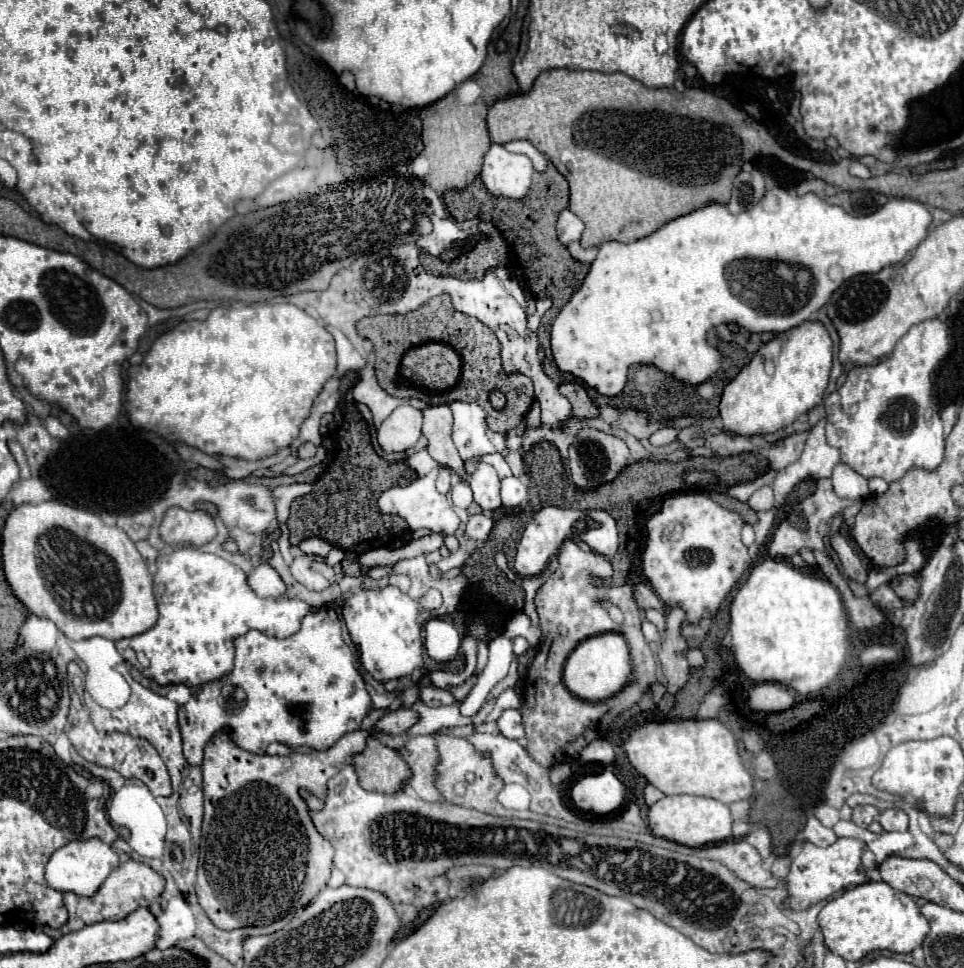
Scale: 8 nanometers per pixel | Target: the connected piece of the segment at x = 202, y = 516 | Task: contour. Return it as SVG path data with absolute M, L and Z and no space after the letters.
M174 506L174 508L166 510L166 514L158 526L158 534L166 544L202 546L202 544L208 544L210 540L214 540L218 530L216 530L214 518L208 512L204 512L204 510L190 512L190 510L182 510L182 508Z

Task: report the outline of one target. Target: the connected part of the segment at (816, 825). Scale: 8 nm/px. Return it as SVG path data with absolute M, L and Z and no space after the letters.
M814 816L808 818L806 826L804 826L802 832L800 832L800 838L806 840L806 842L812 842L812 844L816 844L816 846L830 846L830 844L834 844L834 842L838 840L836 834L832 832L832 828L822 826L820 820L816 820Z

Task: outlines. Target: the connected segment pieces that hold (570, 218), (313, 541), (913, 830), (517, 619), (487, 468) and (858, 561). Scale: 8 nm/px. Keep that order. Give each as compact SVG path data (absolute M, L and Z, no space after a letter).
M562 210L558 216L556 230L558 230L558 240L566 246L574 240L580 240L582 230L584 230L584 222L578 216L574 216L570 210Z
M309 538L299 544L300 549L306 554L315 554L325 557L332 549L332 545L321 538Z
M900 802L900 806L904 806L904 812L910 818L910 834L914 836L914 846L906 848L902 852L902 856L904 858L926 858L926 860L932 860L932 862L936 862L940 868L944 868L948 872L948 860L940 854L938 846L930 838L924 836L924 832L918 826L918 810L910 802Z
M514 614L514 616L506 622L506 626L504 626L504 634L506 634L508 638L517 638L520 636L529 639L529 641L534 641L537 637L537 648L543 640L541 629L538 628L538 626L532 626L532 622L530 622L530 618L528 618L526 614Z
M478 464L470 474L468 484L474 492L474 502L482 506L482 510L496 510L502 506L500 502L500 478L490 464Z
M836 533L830 538L830 546L836 550L836 554L842 562L844 574L854 582L864 584L868 577L867 569L863 567L862 559L857 555L848 539L840 533Z

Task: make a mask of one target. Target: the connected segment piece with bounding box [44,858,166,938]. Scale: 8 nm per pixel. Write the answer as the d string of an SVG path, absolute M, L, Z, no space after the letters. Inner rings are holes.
M128 860L124 864L120 864L106 880L104 884L100 886L100 890L90 896L90 898L84 898L84 896L76 896L72 892L66 892L64 894L64 904L66 904L66 910L68 910L68 920L64 926L60 926L58 930L54 928L44 928L46 934L54 936L54 938L60 938L64 934L68 934L70 930L80 930L88 924L96 924L96 922L104 922L104 920L122 920L126 918L130 912L134 912L138 906L150 906L156 898L160 898L162 890L164 890L164 878L152 870L148 864L144 862L138 862L138 860Z

